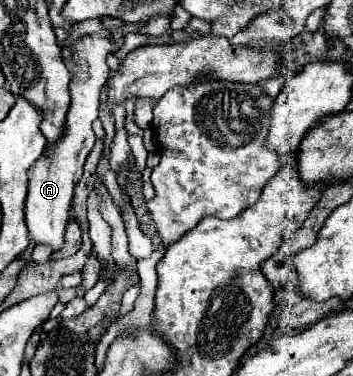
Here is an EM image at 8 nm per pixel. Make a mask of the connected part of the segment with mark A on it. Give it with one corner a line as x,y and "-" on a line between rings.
106,32
84,36
74,44
74,52
72,52
74,78
70,82
72,104
66,116
66,138
62,138
62,146
54,150
54,158
50,158
50,154
44,152
44,156
30,168
30,174
28,174
28,198
26,198
28,224
26,226
34,244
46,244
52,248
52,252
58,252
64,248
64,232
70,216
74,186
82,178
84,160
96,142
92,122
98,118
100,90
106,84
106,78
110,76
110,68
106,64
106,56
110,50
112,50
112,44

